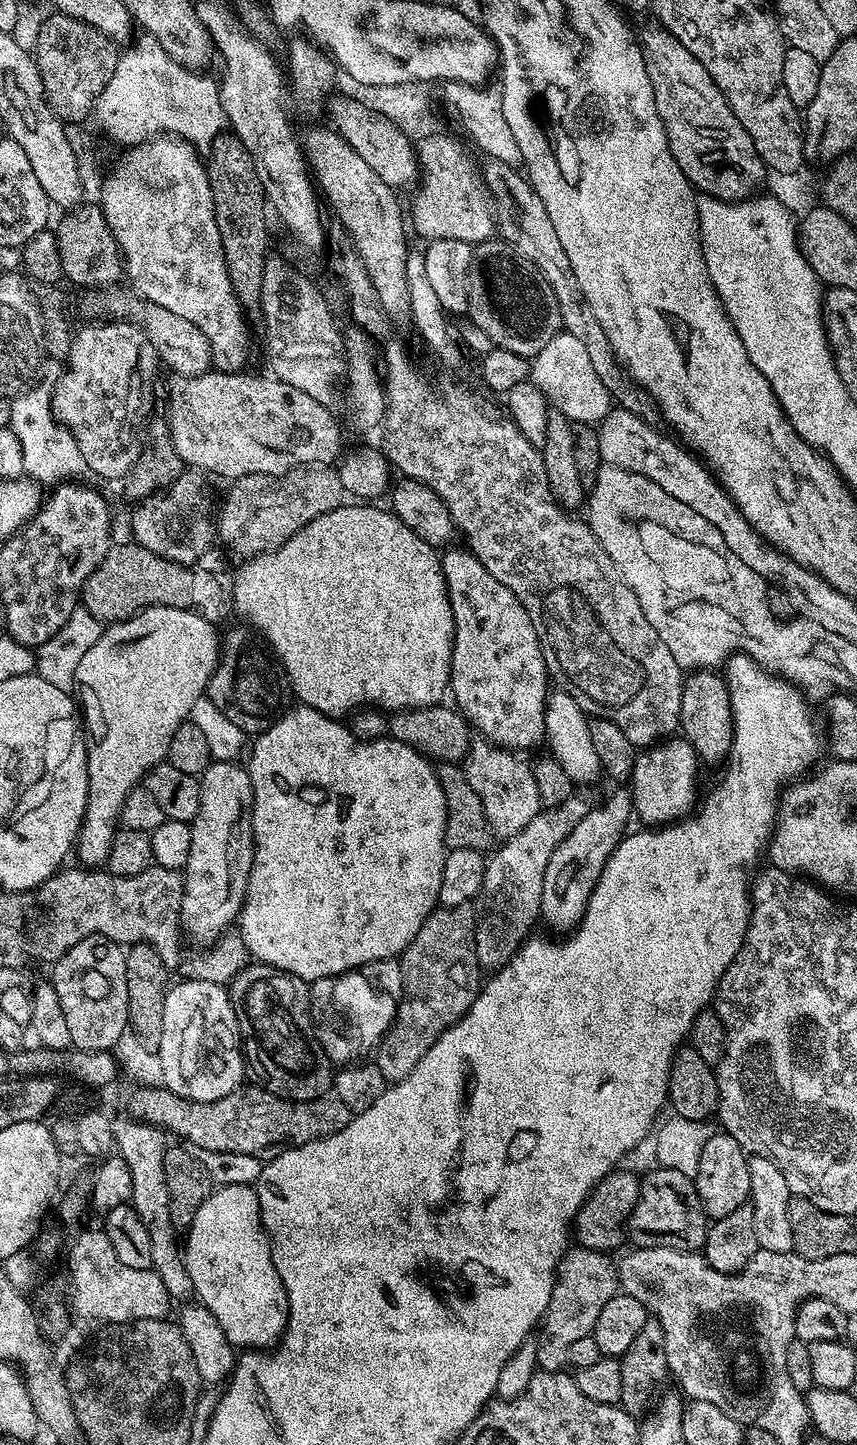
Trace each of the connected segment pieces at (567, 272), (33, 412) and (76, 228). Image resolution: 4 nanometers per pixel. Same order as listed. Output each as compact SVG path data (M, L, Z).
M491 158L485 159L482 164L482 175L494 205L499 235L507 244L514 246L518 255L533 263L544 282L554 290L554 297L558 298L558 308L561 311L563 331L574 335L582 342L599 381L605 386L611 399L619 407L630 410L630 414L642 418L650 425L655 425L656 419L659 421L662 416L659 406L656 405L656 399L633 376L628 375L624 365L614 354L610 338L606 338L606 330L602 330L590 302L582 298L578 278L574 278L574 270L570 270L570 258L566 258L566 250L562 250L562 242L558 242L558 233L550 223L550 214L546 214L546 206L542 206L542 198L538 198L538 194L527 179L516 172L518 171L513 165L503 164L502 161Z
M47 361L35 384L27 391L13 397L8 406L10 407L8 426L21 444L24 471L29 477L40 482L52 479L55 481L65 478L84 478L89 475L78 444L68 428L56 418L52 408L53 390L63 369L59 361Z
M87 202L81 203L79 206L73 207L67 213L68 216L61 222L60 228L55 229L58 238L58 254L62 254L62 266L64 267L64 275L70 281L76 284L104 284L100 286L112 286L117 283L116 280L122 276L124 272L124 262L120 255L120 247L114 238L114 234L110 230L110 226L104 217L104 211L100 208L99 203Z

